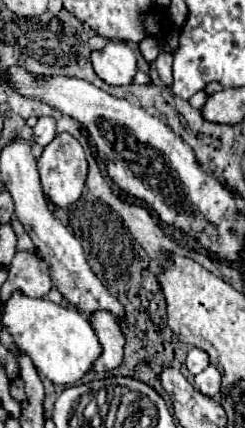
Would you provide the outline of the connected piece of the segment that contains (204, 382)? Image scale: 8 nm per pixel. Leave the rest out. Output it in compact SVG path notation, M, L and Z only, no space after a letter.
M209 365L205 371L195 375L195 387L207 397L215 397L221 387L221 373L213 365Z

